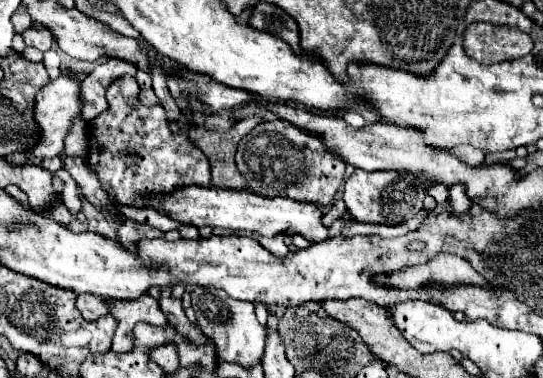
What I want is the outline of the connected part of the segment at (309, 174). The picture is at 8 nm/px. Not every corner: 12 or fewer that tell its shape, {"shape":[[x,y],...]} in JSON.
{"shape":[[280,119],[238,143],[254,193],[334,203],[346,171],[318,137]]}

